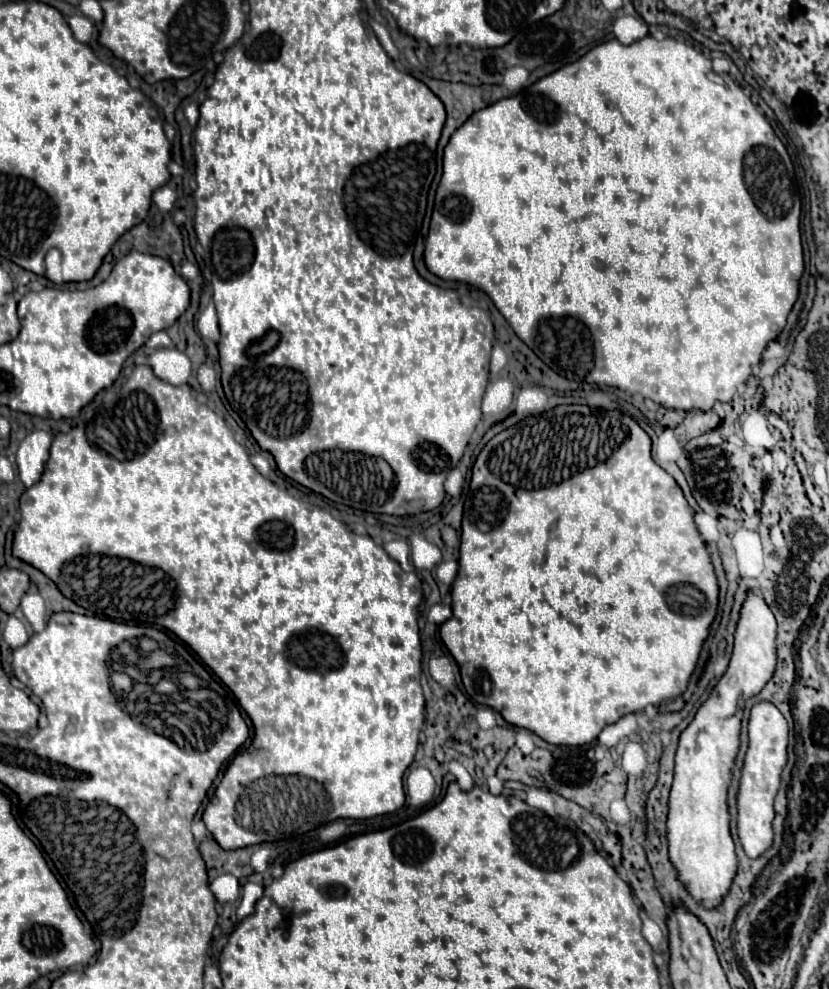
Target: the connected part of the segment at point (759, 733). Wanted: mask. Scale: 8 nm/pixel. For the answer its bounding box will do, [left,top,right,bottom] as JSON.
[738,702,788,858]

